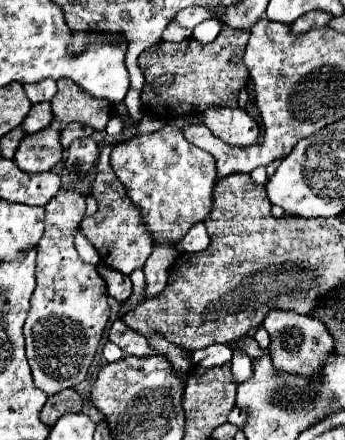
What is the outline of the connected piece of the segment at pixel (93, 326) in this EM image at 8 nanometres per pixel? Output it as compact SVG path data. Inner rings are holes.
M59 189L57 197L45 205L45 233L37 245L37 289L23 333L33 383L47 395L77 387L85 379L111 317L105 281L95 265L79 259L73 243L77 221L83 215L85 195L75 189Z

